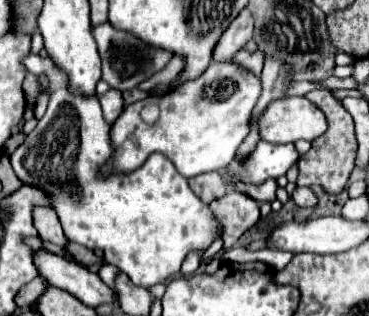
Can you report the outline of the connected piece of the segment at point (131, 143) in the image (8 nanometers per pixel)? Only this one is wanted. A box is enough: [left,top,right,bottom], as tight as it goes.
[99,62,261,178]

